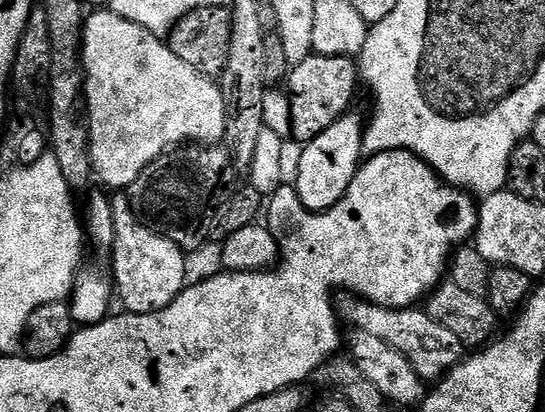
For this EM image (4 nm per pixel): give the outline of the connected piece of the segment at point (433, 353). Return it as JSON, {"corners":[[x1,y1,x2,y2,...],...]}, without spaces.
{"corners":[[359,297,344,298,348,299,339,300,338,303,339,318,345,324,348,322,349,328,371,333,372,336,378,337,381,341,386,341,386,345,390,345,390,349,398,349,398,353,402,353,402,357,406,357,406,361,410,361,410,365,414,365,414,369,420,374,420,378,425,381,443,379,444,374,451,367,456,367,461,359,465,358,466,348,464,343,458,341,458,337,454,337,454,333,450,333,450,329,438,325,438,321,434,321,434,317,430,317,427,310,417,309,416,307,383,307,377,303,369,303,368,300]]}

